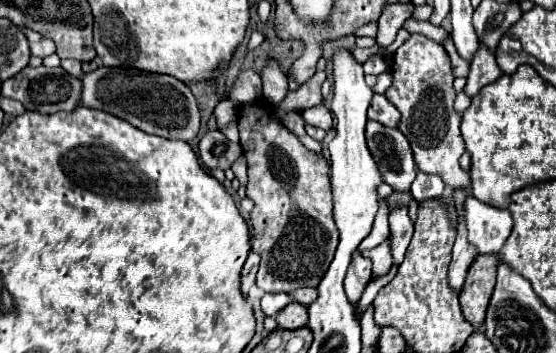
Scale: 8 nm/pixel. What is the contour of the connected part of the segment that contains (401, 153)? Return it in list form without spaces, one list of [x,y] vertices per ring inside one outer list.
[[[367,121],[367,147],[377,159],[385,183],[395,191],[409,191],[415,179],[415,161],[409,141],[399,129],[389,129],[377,125],[377,121]]]

